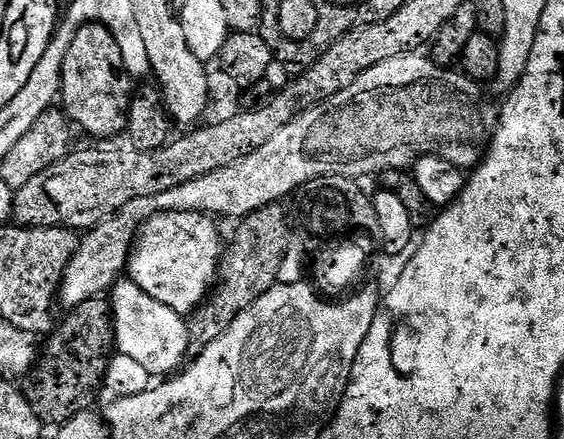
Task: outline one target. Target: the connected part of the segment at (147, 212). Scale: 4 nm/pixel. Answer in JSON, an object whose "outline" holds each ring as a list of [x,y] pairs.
{"outline":[[[417,51],[404,53],[401,57],[387,59],[363,71],[363,75],[359,75],[351,87],[339,91],[339,95],[331,95],[331,99],[320,101],[310,109],[304,109],[299,116],[291,119],[291,123],[287,123],[287,127],[283,127],[283,131],[276,133],[275,139],[263,143],[259,151],[251,151],[247,159],[239,159],[231,163],[231,167],[216,169],[199,179],[191,179],[183,183],[183,187],[163,191],[163,195],[127,203],[127,207],[119,210],[114,217],[99,223],[80,238],[77,253],[61,280],[60,304],[65,304],[64,308],[70,310],[79,307],[79,303],[87,299],[108,294],[128,270],[142,227],[157,213],[203,213],[217,219],[240,219],[269,205],[284,202],[284,197],[292,198],[311,179],[331,175],[366,179],[372,173],[380,175],[388,169],[408,170],[420,157],[427,156],[447,159],[447,163],[455,163],[462,171],[476,169],[484,161],[489,142],[493,140],[493,132],[497,129],[498,106],[493,106],[489,102],[490,94],[485,94],[481,90],[484,88],[465,73],[453,67],[438,65],[428,56],[425,58],[421,55]]]}

